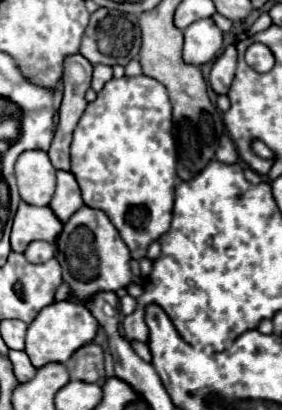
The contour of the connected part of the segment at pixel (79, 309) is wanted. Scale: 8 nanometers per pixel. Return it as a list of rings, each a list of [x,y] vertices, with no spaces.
[[[53,302],[45,306],[37,318],[27,328],[27,340],[25,340],[25,352],[29,354],[35,368],[41,368],[51,362],[67,362],[71,354],[93,342],[95,334],[99,330],[97,320],[89,314],[89,310],[83,304],[77,302]]]

